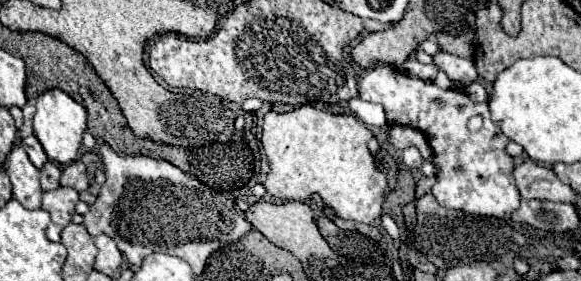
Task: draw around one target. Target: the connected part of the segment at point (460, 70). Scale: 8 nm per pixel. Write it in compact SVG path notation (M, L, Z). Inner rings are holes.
M443 51L437 53L433 59L435 59L435 65L439 69L443 69L447 73L447 77L455 83L471 85L479 77L473 59L463 59L463 57L451 55L451 53L443 53Z

